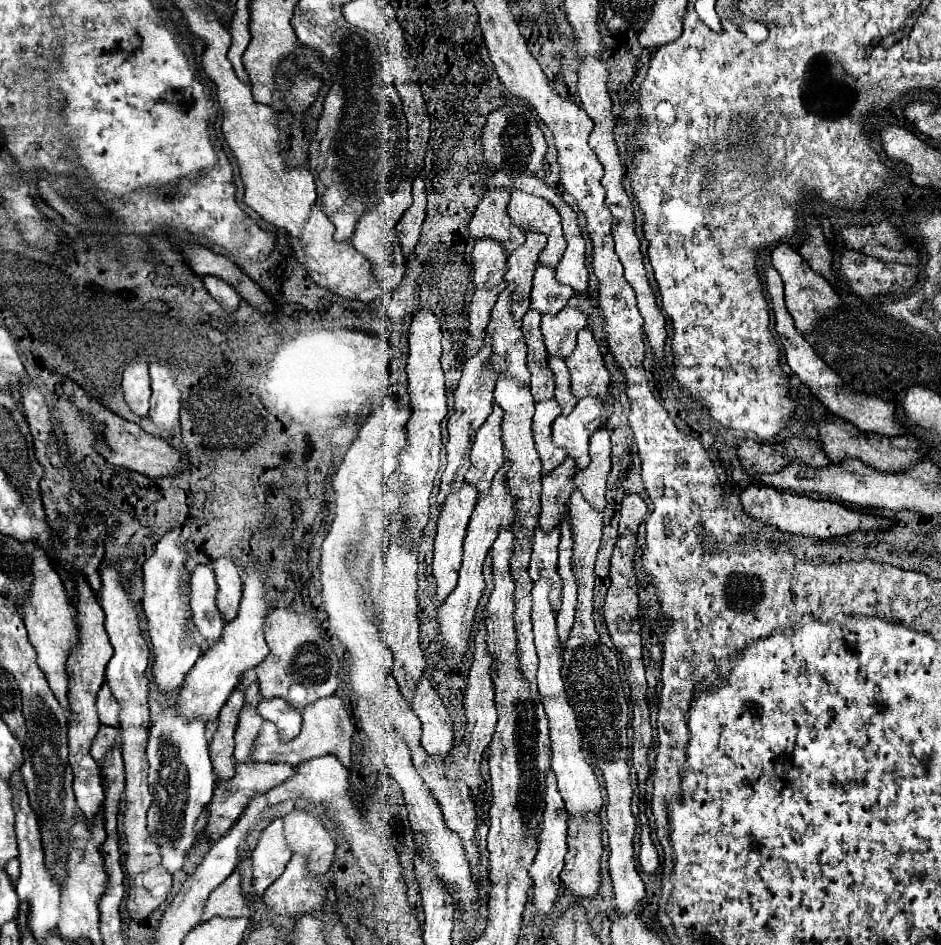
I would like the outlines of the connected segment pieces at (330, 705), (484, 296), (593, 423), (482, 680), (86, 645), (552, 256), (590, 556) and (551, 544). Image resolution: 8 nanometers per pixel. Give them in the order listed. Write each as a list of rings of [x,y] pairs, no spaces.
[[[335,695],[328,696],[304,708],[302,732],[290,742],[282,742],[278,738],[278,732],[272,728],[272,722],[264,722],[262,736],[258,736],[258,752],[254,754],[254,760],[256,762],[272,762],[272,764],[300,764],[300,762],[306,762],[310,758],[332,754],[344,766],[348,766],[350,764],[352,734],[354,734],[354,724],[350,722],[350,716],[342,700]]]
[[[506,282],[490,288],[490,290],[480,288],[474,292],[474,298],[470,304],[470,326],[468,326],[468,338],[466,338],[466,352],[464,352],[466,358],[474,356],[478,352],[478,348],[482,348],[482,340],[486,336],[484,330],[490,322],[490,312],[498,300],[498,294],[504,288],[506,288]]]
[[[606,394],[606,400],[586,396],[568,416],[558,416],[552,424],[552,440],[566,450],[578,464],[578,470],[588,464],[588,438],[602,428],[614,412],[614,400]]]
[[[484,618],[478,624],[476,636],[474,636],[474,660],[468,672],[468,680],[466,680],[466,691],[464,694],[464,708],[467,716],[466,736],[464,742],[454,748],[448,754],[450,760],[450,776],[458,776],[458,780],[466,780],[466,784],[472,790],[472,796],[478,794],[482,776],[480,776],[480,760],[484,756],[484,750],[490,746],[492,742],[492,734],[498,721],[496,706],[494,706],[494,680],[492,680],[492,656],[486,648],[486,624]]]
[[[78,578],[78,628],[80,628],[80,644],[78,652],[74,652],[74,660],[70,660],[70,674],[74,676],[74,684],[70,684],[70,708],[74,712],[70,714],[68,722],[68,748],[70,748],[70,768],[74,772],[74,796],[80,812],[88,822],[94,822],[98,812],[102,812],[104,806],[104,788],[102,788],[102,772],[96,764],[96,760],[90,754],[92,742],[100,730],[100,720],[96,712],[96,694],[104,682],[104,670],[112,656],[112,644],[108,640],[108,634],[104,630],[104,616],[102,608],[86,584],[84,578]]]
[[[512,190],[512,198],[508,204],[508,214],[514,224],[524,228],[536,228],[538,232],[548,236],[546,252],[542,252],[542,264],[556,266],[562,260],[566,250],[566,240],[562,234],[562,224],[556,208],[546,200],[526,194],[522,190]]]
[[[574,490],[570,496],[570,518],[574,528],[574,556],[572,570],[586,570],[586,574],[576,572],[580,576],[592,576],[596,554],[602,540],[602,514],[586,502],[586,498]]]
[[[536,526],[534,540],[532,540],[532,560],[528,574],[536,582],[538,576],[550,576],[550,582],[554,584],[552,590],[552,606],[554,612],[558,612],[558,600],[560,600],[560,576],[556,572],[556,558],[558,558],[558,542],[560,542],[560,526],[556,526],[550,532],[544,532],[540,526]]]

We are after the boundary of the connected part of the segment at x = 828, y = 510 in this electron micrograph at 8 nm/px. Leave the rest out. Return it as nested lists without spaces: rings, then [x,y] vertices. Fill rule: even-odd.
[[[756,484],[748,486],[742,492],[740,500],[742,500],[742,506],[744,506],[746,514],[750,514],[752,518],[762,520],[766,524],[772,524],[782,532],[800,534],[800,536],[830,538],[830,536],[850,534],[858,528],[862,528],[862,530],[880,530],[880,528],[888,530],[892,526],[890,520],[848,510],[846,506],[842,506],[838,502],[832,502],[832,500],[812,500],[812,498],[806,498],[806,496],[796,496],[796,494],[774,490],[770,486],[756,486]]]

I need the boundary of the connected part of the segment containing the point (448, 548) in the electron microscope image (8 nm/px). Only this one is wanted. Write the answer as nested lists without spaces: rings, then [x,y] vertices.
[[[464,482],[462,488],[458,492],[452,492],[442,510],[440,510],[440,518],[438,518],[438,532],[436,532],[436,544],[434,544],[434,576],[436,576],[436,584],[438,584],[438,590],[436,590],[436,602],[442,604],[446,600],[446,596],[456,588],[456,582],[458,582],[458,570],[460,570],[460,560],[462,560],[462,542],[466,538],[466,528],[468,528],[468,522],[470,522],[470,516],[472,516],[472,510],[476,506],[476,500],[478,500],[478,490],[476,486]]]

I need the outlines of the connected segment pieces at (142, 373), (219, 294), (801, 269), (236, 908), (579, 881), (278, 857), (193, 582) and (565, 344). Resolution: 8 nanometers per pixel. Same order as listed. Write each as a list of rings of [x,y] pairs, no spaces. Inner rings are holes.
[[[130,362],[122,374],[122,390],[132,412],[146,416],[150,410],[150,378],[146,362]]]
[[[204,276],[204,288],[210,292],[212,298],[216,298],[220,302],[220,306],[224,310],[232,312],[232,310],[238,308],[240,294],[228,282],[222,282],[220,278],[214,278],[214,276]]]
[[[780,244],[772,250],[772,266],[778,270],[778,274],[784,280],[786,308],[788,308],[790,316],[794,318],[794,324],[800,332],[810,332],[820,316],[832,314],[840,306],[840,298],[828,284],[828,280],[824,280],[820,274],[816,274],[810,268],[810,264],[806,264],[806,260],[790,244]]]
[[[234,870],[226,882],[222,882],[222,886],[218,886],[206,902],[204,908],[204,916],[202,920],[210,920],[214,916],[246,916],[250,918],[250,902],[244,896],[242,890],[242,876],[238,870]]]
[[[568,820],[568,854],[566,864],[560,874],[560,880],[564,888],[574,894],[578,900],[592,900],[596,898],[602,878],[600,878],[600,858],[602,858],[602,842],[600,842],[600,822],[594,820],[582,820],[582,824],[574,824],[574,820]]]
[[[280,818],[264,828],[252,856],[254,888],[258,894],[264,894],[264,890],[284,872],[284,866],[292,856],[292,850],[284,838],[284,822]]]
[[[198,564],[190,576],[190,608],[192,620],[204,640],[218,642],[226,622],[216,606],[216,580],[208,564]]]
[[[564,306],[558,314],[542,316],[542,334],[548,356],[570,356],[576,348],[576,332],[586,328],[586,314],[580,308]]]

